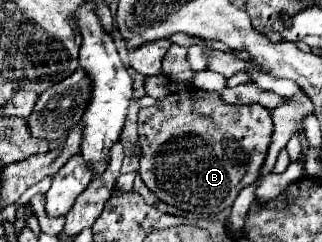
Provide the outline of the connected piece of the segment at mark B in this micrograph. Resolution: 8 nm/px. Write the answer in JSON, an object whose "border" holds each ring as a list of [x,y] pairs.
{"border":[[[183,91],[181,97],[167,95],[159,99],[159,105],[141,109],[137,115],[139,127],[139,175],[143,183],[165,203],[191,211],[197,215],[217,215],[229,209],[243,187],[253,183],[259,175],[263,159],[267,155],[267,147],[273,133],[273,121],[269,109],[263,105],[229,105],[215,91],[205,91],[197,95],[197,91]]]}

